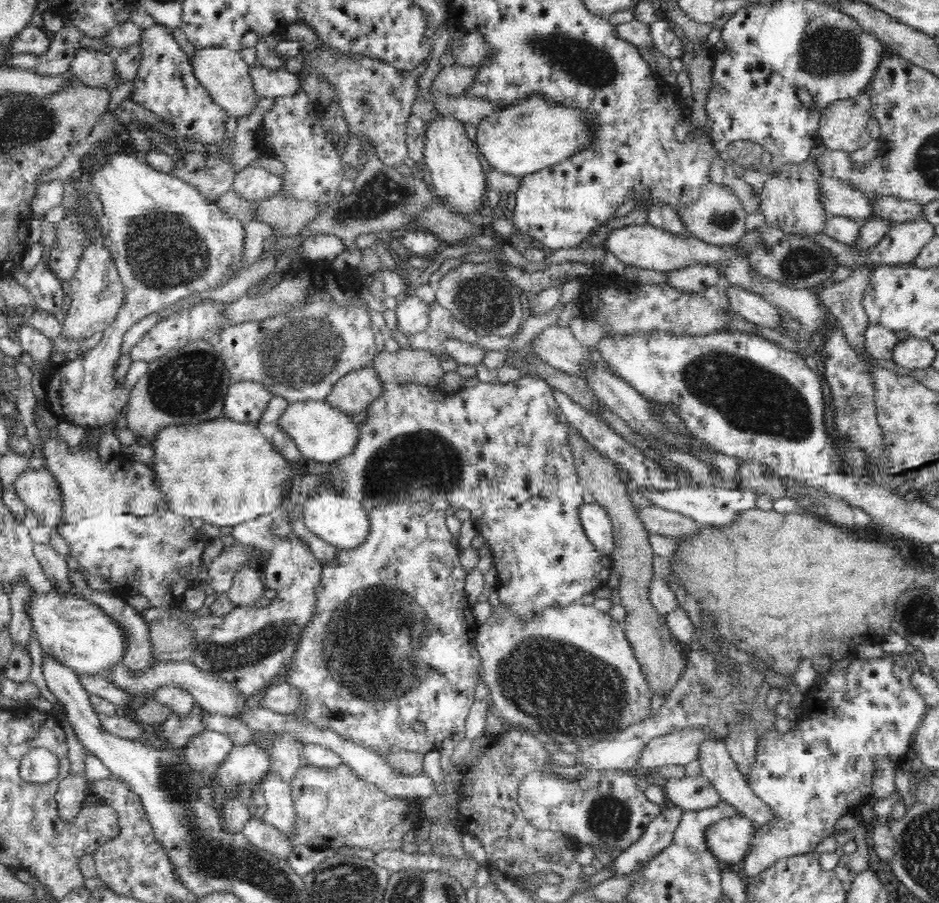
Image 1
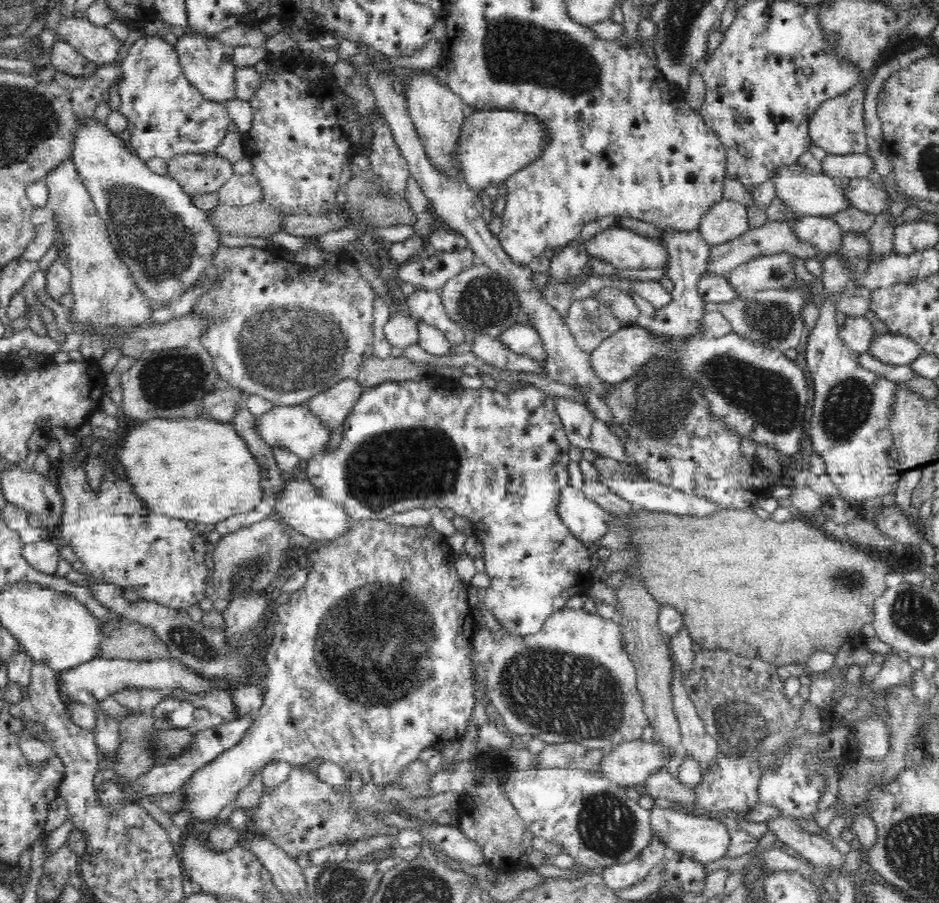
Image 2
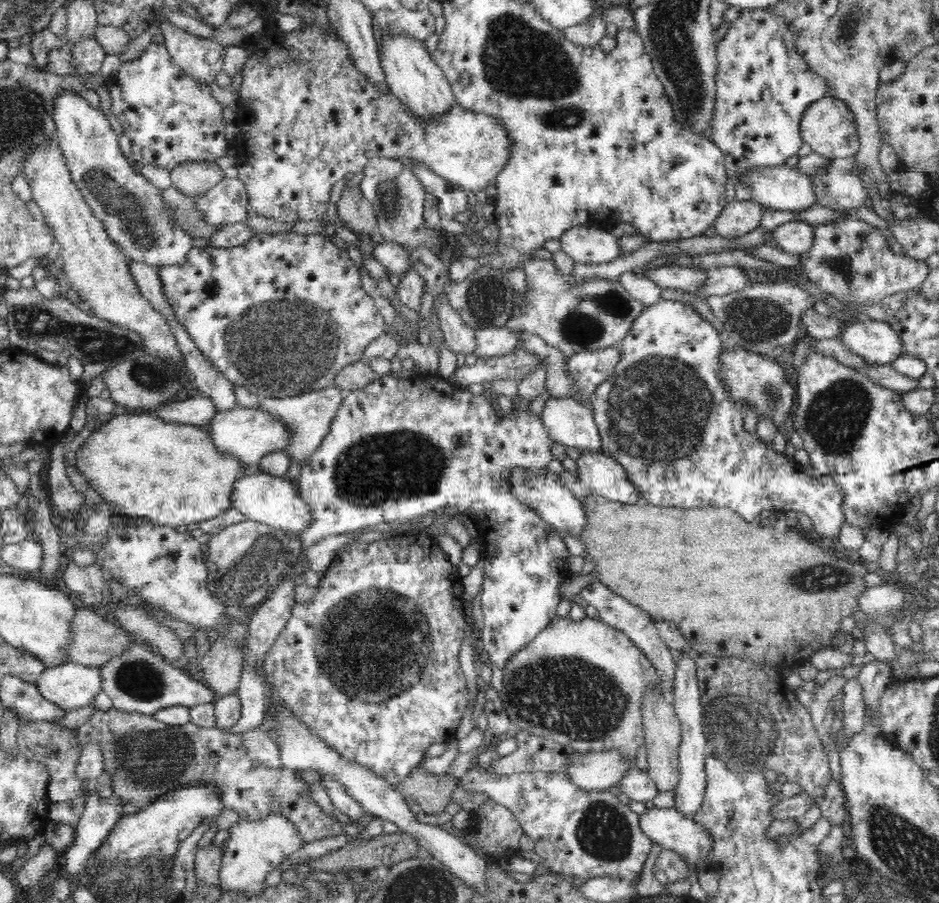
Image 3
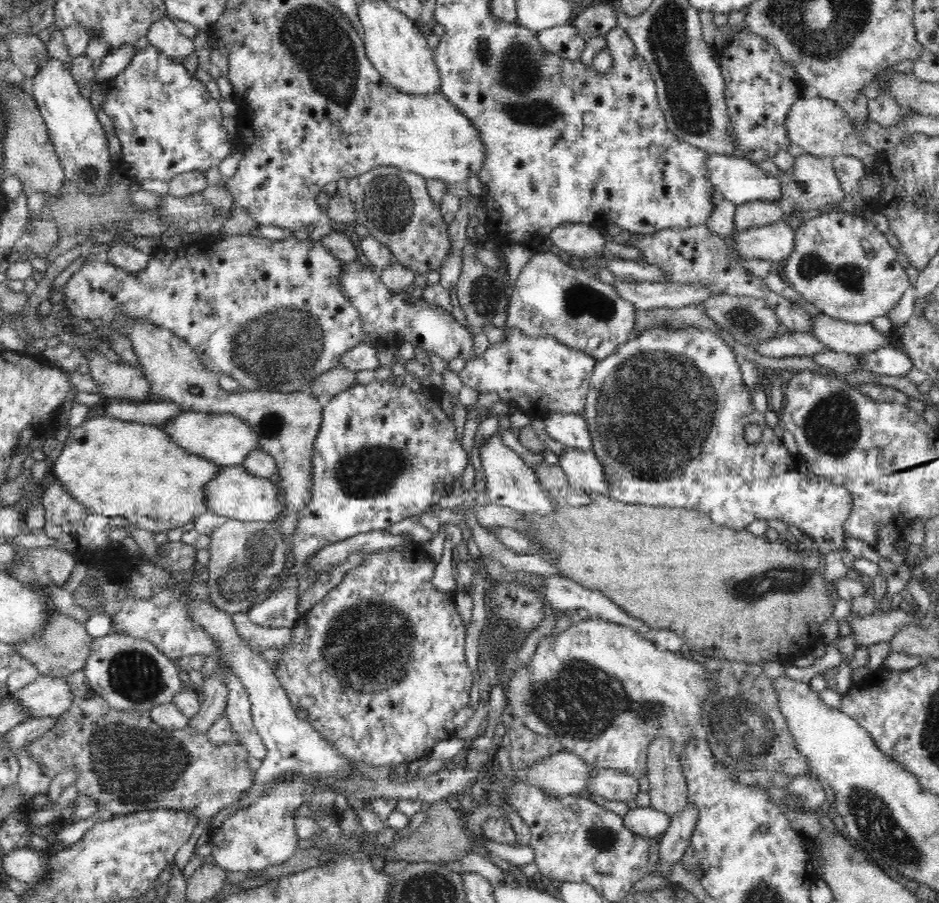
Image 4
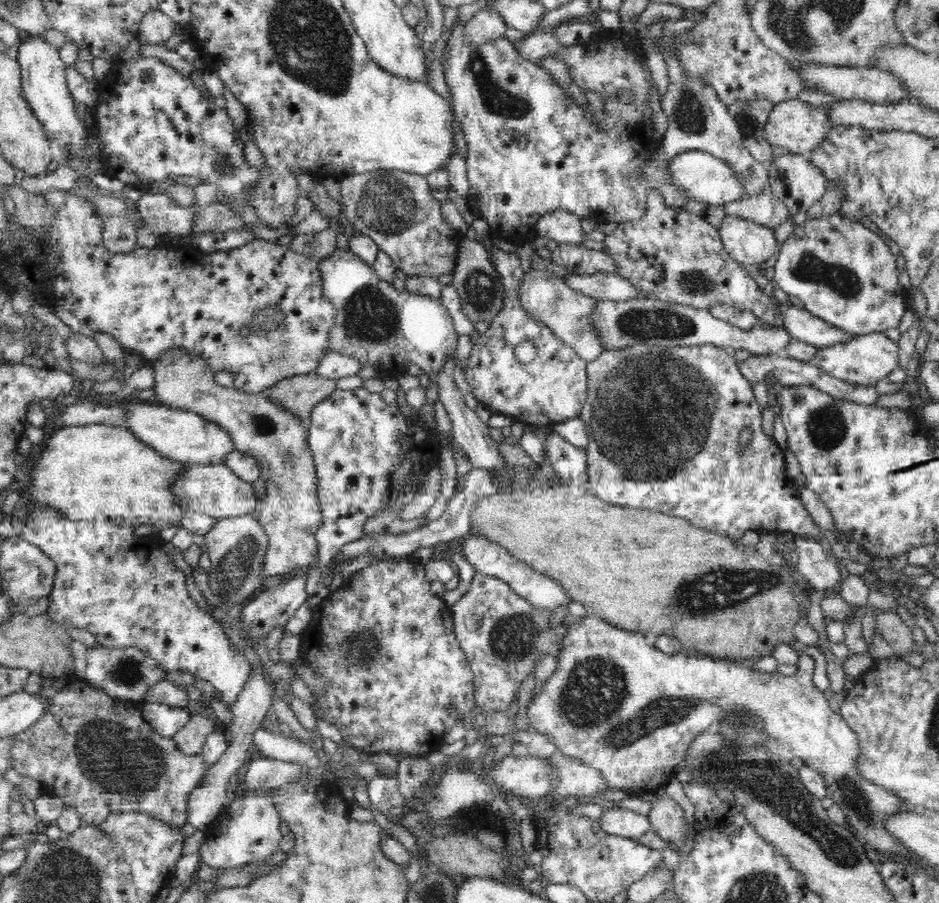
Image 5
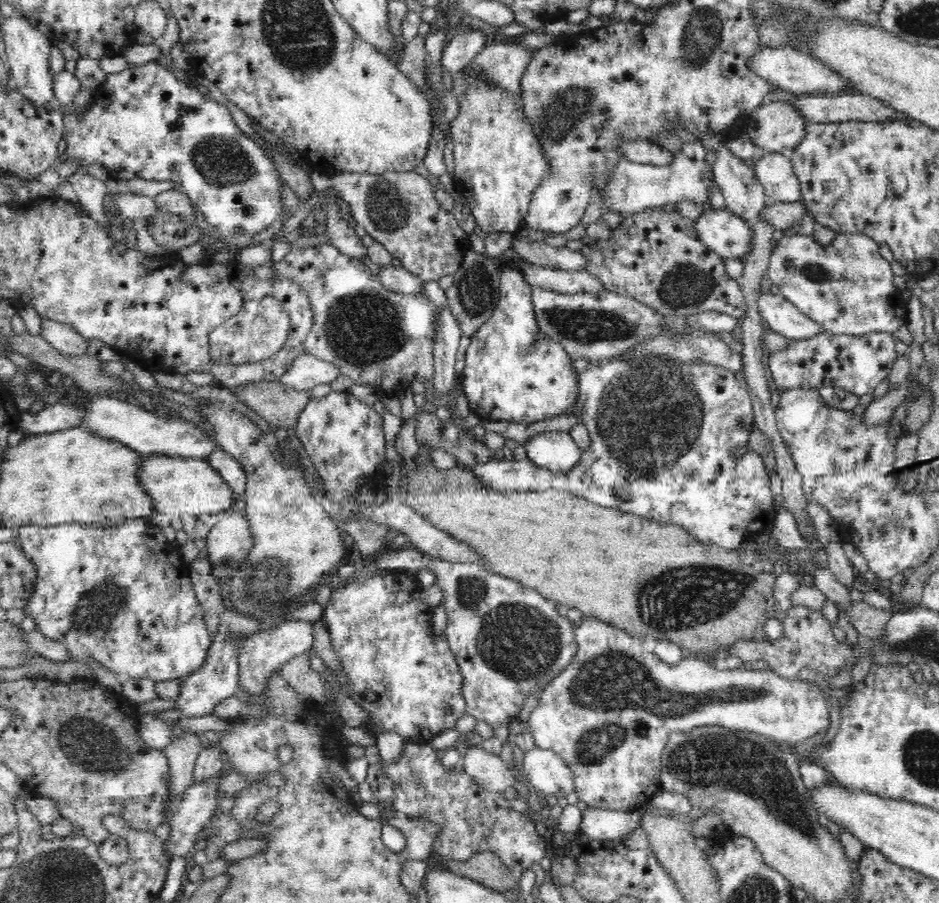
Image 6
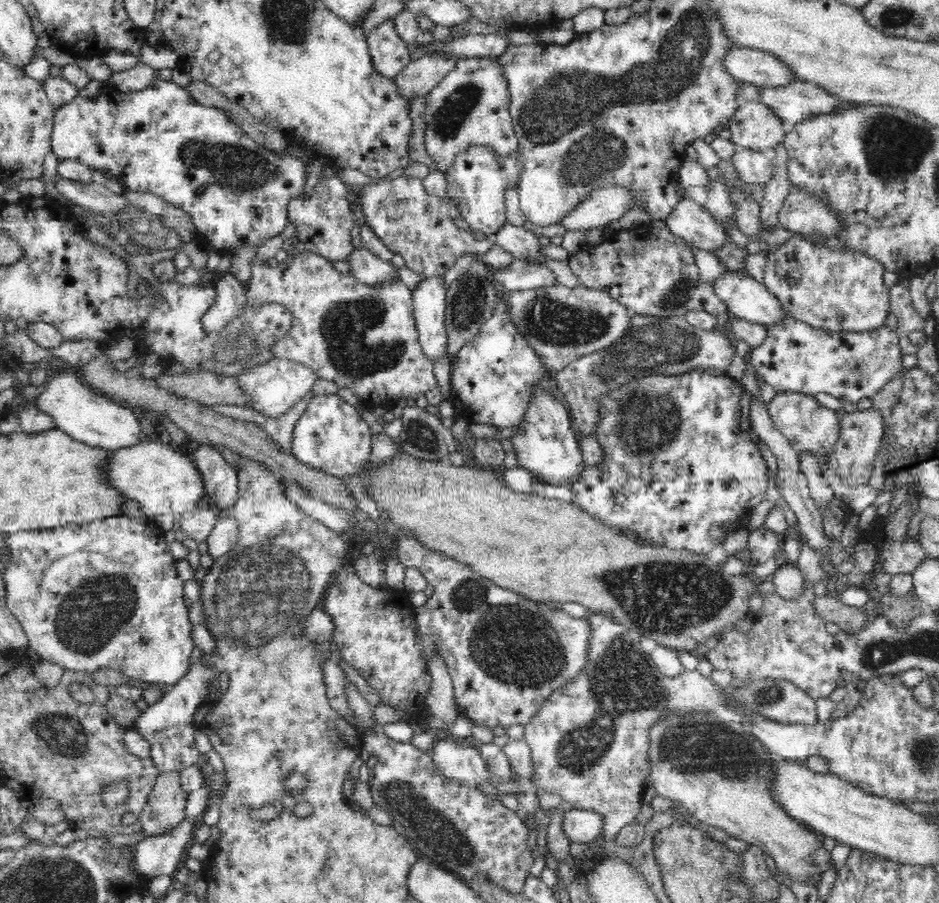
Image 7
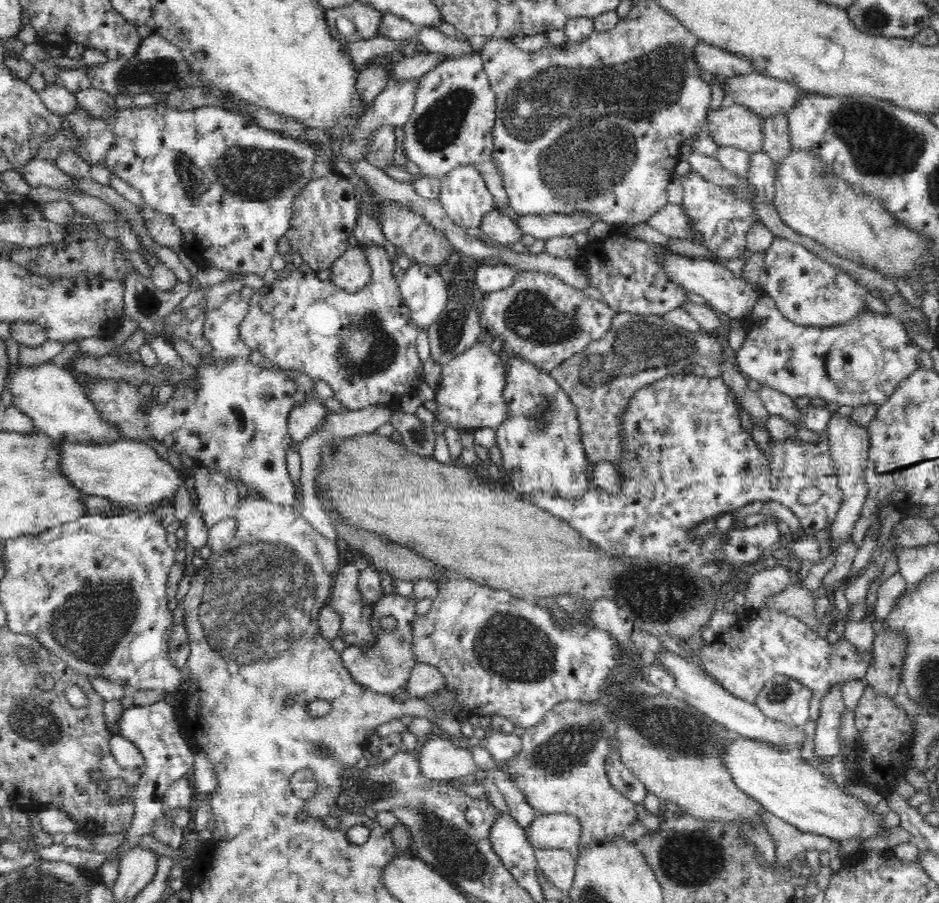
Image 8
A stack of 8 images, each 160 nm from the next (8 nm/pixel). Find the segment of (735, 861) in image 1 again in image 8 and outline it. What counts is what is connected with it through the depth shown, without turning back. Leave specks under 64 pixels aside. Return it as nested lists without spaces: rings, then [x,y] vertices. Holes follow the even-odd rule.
[[[538,814],[524,832],[535,851],[566,850],[574,853],[579,849],[582,829],[576,817],[566,814]]]

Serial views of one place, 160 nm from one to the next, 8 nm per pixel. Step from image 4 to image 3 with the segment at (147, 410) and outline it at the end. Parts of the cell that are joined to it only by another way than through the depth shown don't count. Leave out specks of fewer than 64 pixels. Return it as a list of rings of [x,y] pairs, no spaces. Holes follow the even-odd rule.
[[[204,396],[166,402],[160,408],[152,410],[150,415],[158,417],[164,423],[187,424],[202,427],[214,418],[216,412],[212,399]]]

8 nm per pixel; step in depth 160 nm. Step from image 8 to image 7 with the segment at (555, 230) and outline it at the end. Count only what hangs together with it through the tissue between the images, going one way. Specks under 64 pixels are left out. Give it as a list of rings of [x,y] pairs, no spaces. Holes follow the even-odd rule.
[[[620,187],[598,189],[582,204],[573,208],[559,224],[566,232],[603,230],[609,223],[626,214],[632,206],[634,199],[628,189]]]

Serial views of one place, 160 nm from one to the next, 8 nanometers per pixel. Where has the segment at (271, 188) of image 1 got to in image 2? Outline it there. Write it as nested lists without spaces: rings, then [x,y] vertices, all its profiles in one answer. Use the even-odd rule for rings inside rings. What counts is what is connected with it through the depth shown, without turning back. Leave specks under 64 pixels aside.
[[[244,173],[233,175],[214,193],[216,193],[216,204],[241,207],[260,201],[262,187],[252,173]]]

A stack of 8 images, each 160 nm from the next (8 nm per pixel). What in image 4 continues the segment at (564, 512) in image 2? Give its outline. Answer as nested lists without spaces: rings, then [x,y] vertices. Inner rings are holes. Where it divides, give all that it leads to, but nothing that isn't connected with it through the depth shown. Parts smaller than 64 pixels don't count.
[[[494,433],[478,443],[478,454],[481,470],[485,474],[488,502],[493,505],[506,506],[517,512],[535,512],[536,514],[554,512],[554,503],[549,499],[548,492],[540,487],[532,467],[526,464],[516,451],[502,443],[500,434]]]

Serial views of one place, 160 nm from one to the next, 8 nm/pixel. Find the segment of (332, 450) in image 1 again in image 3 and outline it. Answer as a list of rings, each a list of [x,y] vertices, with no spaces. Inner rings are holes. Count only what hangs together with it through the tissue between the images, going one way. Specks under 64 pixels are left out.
[[[240,405],[228,408],[228,410],[217,410],[214,412],[214,418],[201,428],[208,431],[210,441],[218,453],[232,455],[244,463],[246,466],[244,474],[242,474],[244,476],[262,473],[258,467],[260,458],[270,452],[282,450],[290,438],[288,427],[284,423],[280,423],[276,417],[272,417],[266,411]]]

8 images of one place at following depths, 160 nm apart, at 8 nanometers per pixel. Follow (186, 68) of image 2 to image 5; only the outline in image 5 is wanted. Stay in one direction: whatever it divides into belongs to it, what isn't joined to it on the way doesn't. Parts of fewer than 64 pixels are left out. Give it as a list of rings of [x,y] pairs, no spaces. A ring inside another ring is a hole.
[[[154,8],[142,16],[137,40],[142,45],[163,44],[174,35],[175,22],[164,14],[160,8]]]

